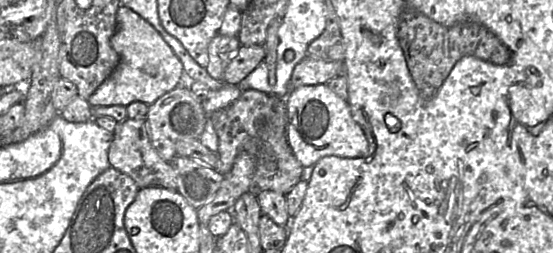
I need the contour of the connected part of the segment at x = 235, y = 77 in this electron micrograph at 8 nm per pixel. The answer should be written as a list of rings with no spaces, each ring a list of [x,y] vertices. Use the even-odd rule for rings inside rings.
[[[263,45],[241,46],[225,70],[224,82],[238,85],[264,61],[265,56]]]

